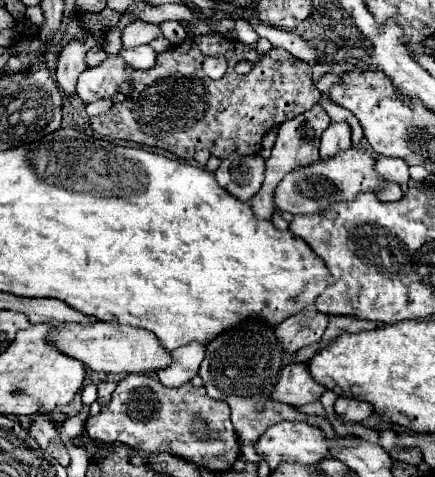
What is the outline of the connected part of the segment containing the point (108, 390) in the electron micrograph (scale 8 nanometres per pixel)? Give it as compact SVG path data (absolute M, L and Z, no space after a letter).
M110 380L98 384L98 404L100 404L100 406L102 406L102 404L108 404L108 400L112 398L114 388L116 388L116 382L110 382Z

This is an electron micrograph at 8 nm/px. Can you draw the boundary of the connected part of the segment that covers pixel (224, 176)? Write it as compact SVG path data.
M234 152L222 160L214 176L218 184L232 196L236 196L242 202L250 202L250 198L260 190L264 182L264 172L266 164L260 154L240 156Z

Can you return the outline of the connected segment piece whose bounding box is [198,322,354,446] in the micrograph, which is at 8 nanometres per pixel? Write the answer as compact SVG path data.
M244 322L240 328L220 334L206 346L206 356L202 360L198 374L204 380L208 396L212 396L214 400L224 400L232 408L232 424L240 444L252 446L270 426L284 420L306 420L314 426L320 426L330 442L354 440L352 436L338 436L330 426L330 422L320 416L306 416L288 404L274 402L270 398L270 392L280 376L280 366L282 366L282 346L274 336L274 328L262 322Z

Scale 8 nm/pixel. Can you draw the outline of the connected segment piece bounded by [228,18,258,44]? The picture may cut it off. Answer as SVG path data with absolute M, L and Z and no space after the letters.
M242 18L236 20L236 28L234 28L232 36L228 36L228 38L240 40L240 42L244 42L244 44L256 44L256 42L258 42L258 34L256 34L256 32L252 30L252 26L250 26L246 20L242 20Z

